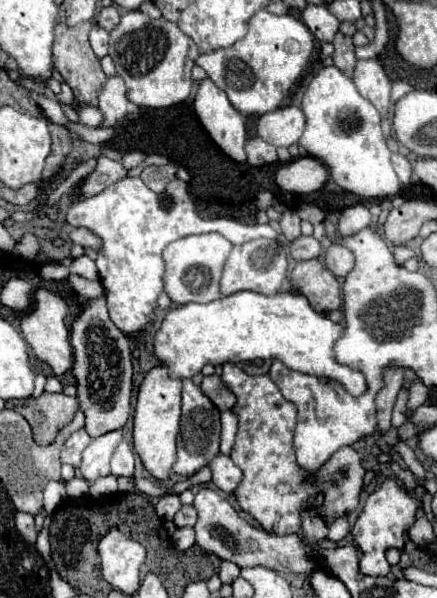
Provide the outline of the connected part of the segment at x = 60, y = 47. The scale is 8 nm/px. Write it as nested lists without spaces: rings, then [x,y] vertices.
[[[87,21],[83,25],[57,25],[55,43],[53,43],[53,65],[63,75],[63,79],[71,85],[75,99],[79,105],[97,105],[97,91],[105,83],[105,73],[99,65],[99,59],[95,57],[91,45],[89,45],[89,29],[93,27],[93,21]]]

